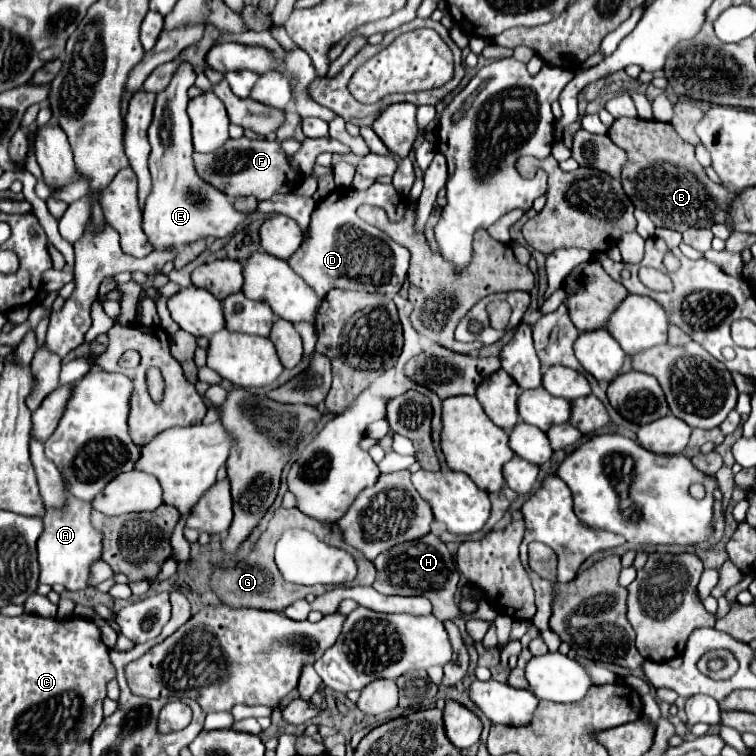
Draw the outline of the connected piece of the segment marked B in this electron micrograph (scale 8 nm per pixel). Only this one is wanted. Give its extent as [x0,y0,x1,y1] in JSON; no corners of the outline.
[608,118,736,232]

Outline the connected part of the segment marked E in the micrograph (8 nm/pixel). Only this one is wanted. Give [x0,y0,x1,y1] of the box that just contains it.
[142,62,250,248]

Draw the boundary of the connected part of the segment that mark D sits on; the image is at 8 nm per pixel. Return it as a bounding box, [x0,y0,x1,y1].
[288,182,410,298]

